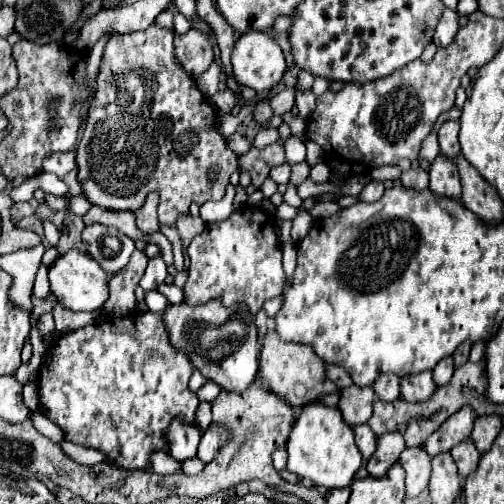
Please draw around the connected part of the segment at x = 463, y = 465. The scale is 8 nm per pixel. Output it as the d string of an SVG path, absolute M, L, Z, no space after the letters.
M464 440L458 446L454 446L450 450L450 454L452 454L452 458L454 458L456 466L458 466L460 476L468 476L472 470L476 470L478 460L480 460L480 454L478 454L476 446L470 440Z

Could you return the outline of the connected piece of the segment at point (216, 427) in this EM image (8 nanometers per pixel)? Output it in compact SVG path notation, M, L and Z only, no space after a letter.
M212 422L208 426L208 430L202 434L202 440L198 446L198 458L202 462L210 462L216 456L216 452L220 450L220 446L228 444L228 440L230 440L230 432L224 426Z

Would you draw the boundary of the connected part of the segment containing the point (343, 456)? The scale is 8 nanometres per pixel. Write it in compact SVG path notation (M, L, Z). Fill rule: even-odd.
M312 402L298 414L290 440L288 440L288 470L298 474L302 480L310 480L322 488L346 488L352 484L354 474L362 466L362 454L354 442L352 428L342 420L338 408Z

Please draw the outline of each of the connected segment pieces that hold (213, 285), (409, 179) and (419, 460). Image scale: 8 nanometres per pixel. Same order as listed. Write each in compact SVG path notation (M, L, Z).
M240 206L224 222L206 222L202 234L188 248L192 266L184 284L184 302L190 306L220 298L226 308L246 304L256 314L264 300L280 296L286 282L282 268L282 246L276 236L276 218L262 206Z
M412 168L400 176L402 184L412 190L426 190L428 188L428 172L422 168Z
M422 446L404 448L404 452L400 454L398 462L406 470L406 498L418 496L420 492L424 492L428 488L430 474L432 474L430 460L432 458L426 454L426 450Z

